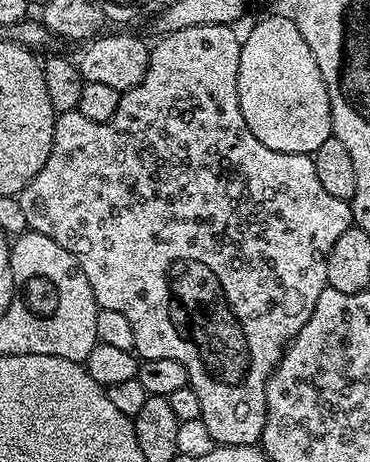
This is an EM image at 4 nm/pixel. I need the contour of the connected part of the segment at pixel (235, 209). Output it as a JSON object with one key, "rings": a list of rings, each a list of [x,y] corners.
{"rings":[[[191,25],[182,31],[174,31],[173,33],[165,33],[159,38],[160,42],[155,46],[151,46],[148,54],[148,70],[142,79],[142,83],[138,83],[133,89],[125,89],[121,92],[120,102],[118,103],[118,111],[114,111],[114,115],[106,123],[99,125],[93,121],[86,120],[82,114],[61,113],[57,116],[56,126],[54,127],[54,139],[50,147],[50,155],[46,159],[46,163],[42,163],[42,167],[38,171],[38,175],[34,175],[34,179],[30,179],[28,186],[18,194],[22,203],[22,212],[26,214],[26,223],[29,230],[34,233],[41,233],[47,237],[52,237],[54,243],[58,243],[62,247],[66,247],[66,251],[70,251],[70,255],[74,255],[74,259],[78,263],[78,267],[86,275],[86,279],[90,283],[90,291],[94,291],[94,299],[97,306],[110,311],[118,311],[125,317],[130,319],[130,327],[134,327],[134,343],[135,354],[140,359],[178,359],[178,363],[182,363],[182,367],[186,367],[186,375],[188,376],[188,384],[192,386],[192,390],[198,395],[198,403],[202,403],[202,411],[200,412],[200,421],[204,429],[213,437],[217,446],[222,445],[256,445],[264,436],[264,424],[266,423],[266,391],[268,390],[268,378],[271,377],[273,369],[280,361],[280,354],[284,352],[288,342],[293,341],[298,335],[298,331],[302,331],[302,327],[310,319],[310,315],[314,311],[314,303],[318,303],[318,295],[322,295],[322,291],[328,288],[328,276],[326,275],[326,263],[330,255],[330,247],[334,247],[334,243],[338,243],[338,238],[342,235],[342,231],[353,228],[354,222],[352,219],[351,204],[342,199],[334,199],[334,195],[330,195],[322,187],[321,181],[318,179],[318,171],[314,171],[314,163],[311,156],[306,153],[283,153],[282,151],[274,151],[270,147],[266,147],[266,143],[262,143],[250,131],[250,127],[246,123],[246,119],[242,115],[242,107],[240,106],[240,92],[238,91],[238,71],[240,70],[240,46],[241,38],[236,38],[235,28],[232,25]]]}

